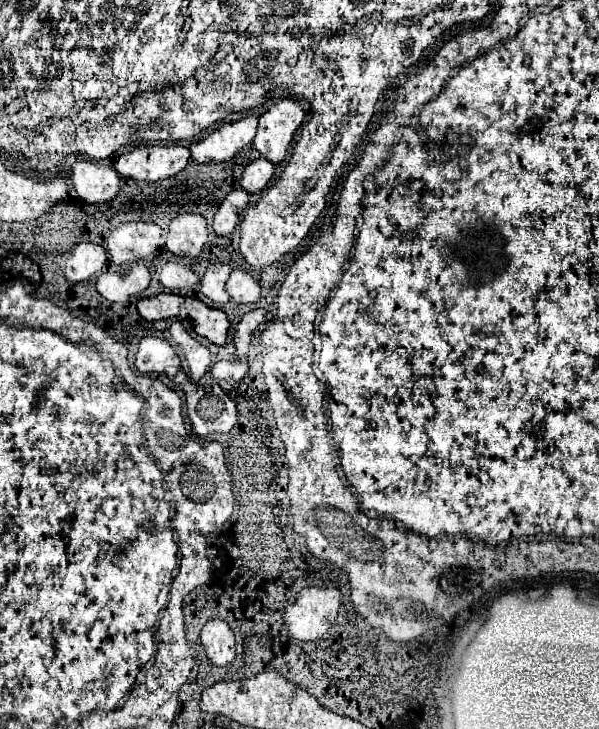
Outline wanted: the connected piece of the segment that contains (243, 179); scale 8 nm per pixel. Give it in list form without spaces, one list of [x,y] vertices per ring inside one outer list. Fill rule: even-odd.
[[[258,158],[254,162],[250,162],[244,170],[242,170],[242,176],[240,176],[240,186],[250,192],[250,194],[256,194],[260,190],[264,190],[268,186],[268,182],[272,180],[272,174],[274,174],[274,164],[264,160],[264,158]]]

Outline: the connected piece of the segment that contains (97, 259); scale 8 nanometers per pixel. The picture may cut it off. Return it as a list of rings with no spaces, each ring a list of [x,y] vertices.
[[[84,240],[74,246],[70,256],[64,262],[64,278],[68,282],[82,282],[94,276],[106,266],[106,248],[102,244]]]

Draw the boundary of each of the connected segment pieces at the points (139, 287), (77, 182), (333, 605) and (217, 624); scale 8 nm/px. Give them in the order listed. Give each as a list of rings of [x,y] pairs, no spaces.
[[[132,264],[124,272],[104,272],[96,280],[96,290],[108,302],[130,302],[134,296],[144,294],[150,284],[150,272],[144,264]]]
[[[76,160],[72,166],[72,186],[80,200],[88,204],[102,204],[118,194],[120,174],[106,164]]]
[[[304,588],[296,602],[286,608],[284,626],[290,638],[300,642],[318,640],[328,632],[340,608],[340,590],[336,588]]]
[[[210,620],[202,628],[202,646],[214,666],[226,666],[234,660],[234,634],[224,620]]]

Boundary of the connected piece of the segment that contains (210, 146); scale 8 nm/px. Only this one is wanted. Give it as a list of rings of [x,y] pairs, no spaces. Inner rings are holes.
[[[250,114],[234,124],[224,124],[202,142],[190,146],[190,158],[200,164],[224,162],[236,156],[246,144],[250,144],[256,136],[258,116]]]

